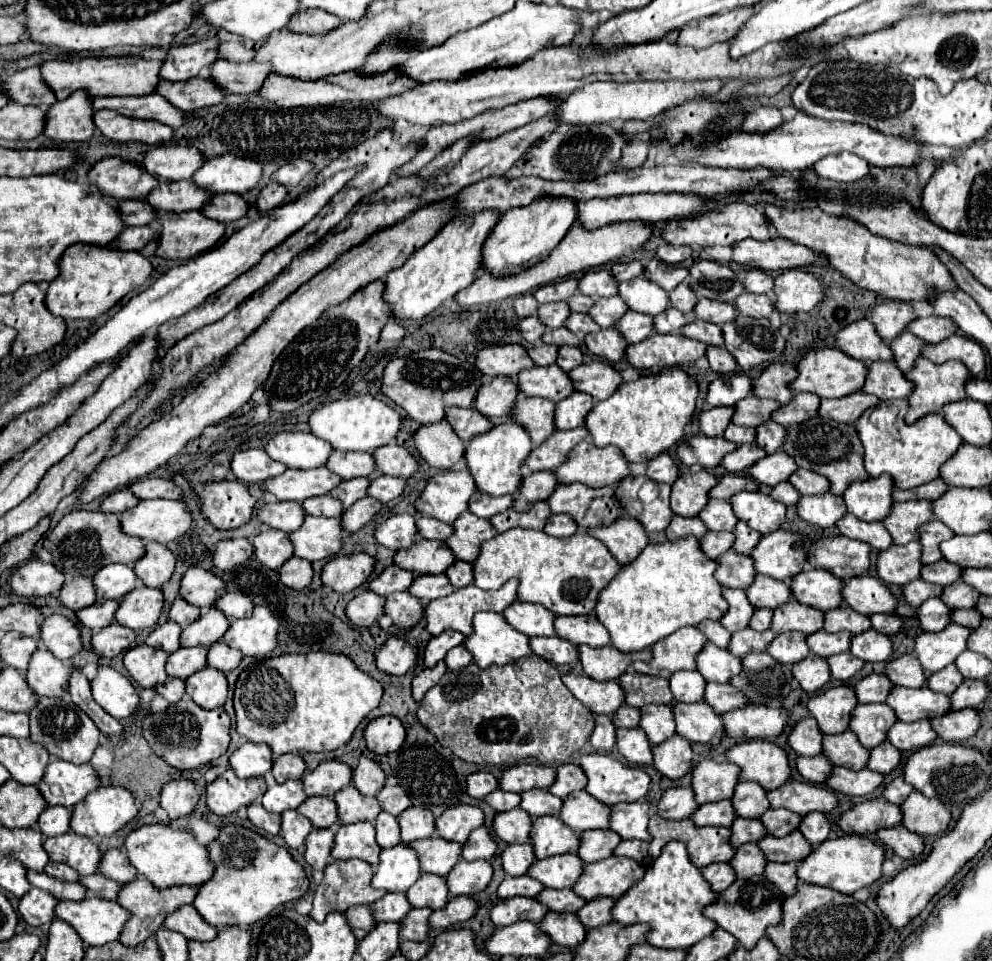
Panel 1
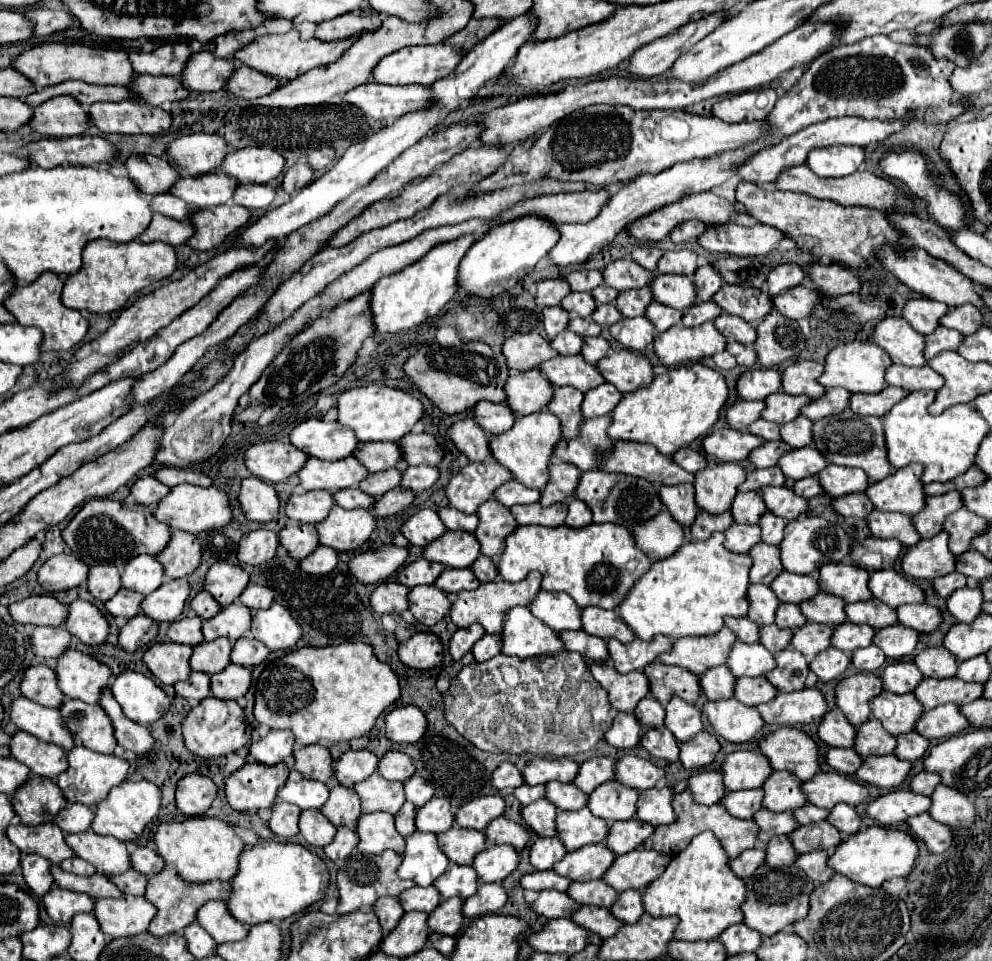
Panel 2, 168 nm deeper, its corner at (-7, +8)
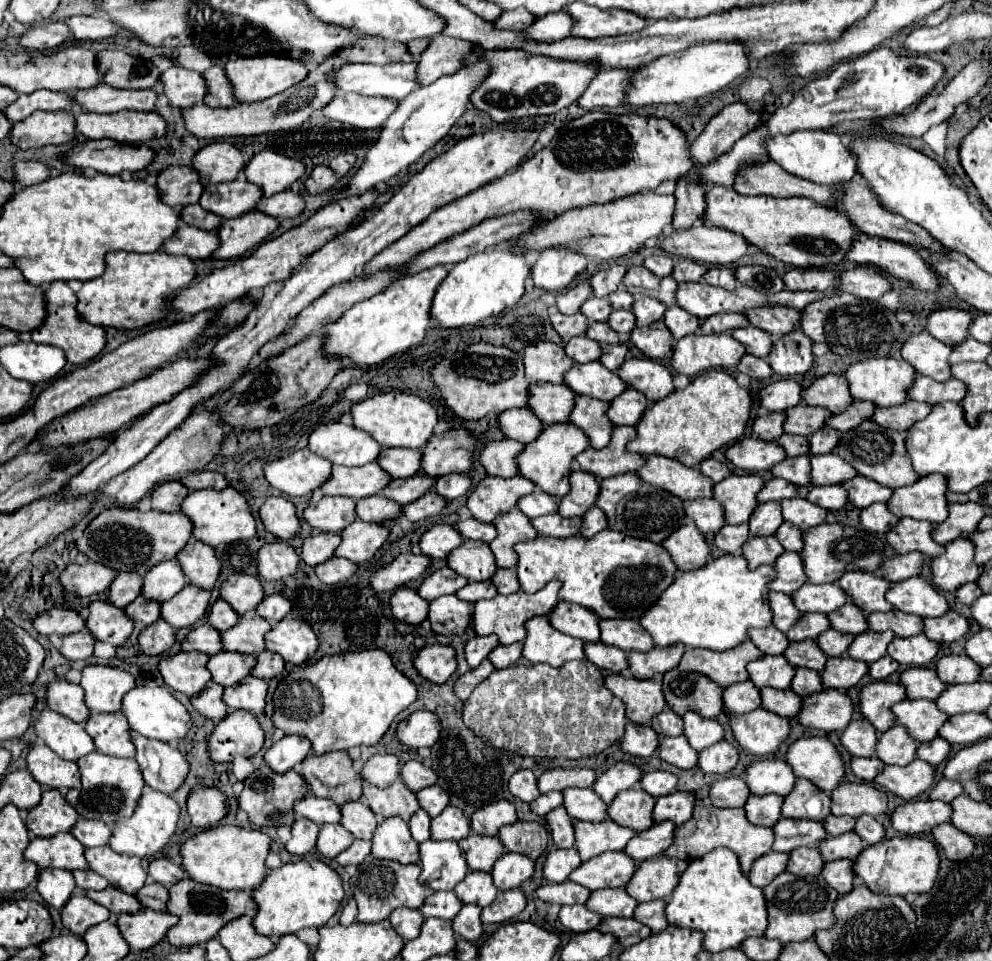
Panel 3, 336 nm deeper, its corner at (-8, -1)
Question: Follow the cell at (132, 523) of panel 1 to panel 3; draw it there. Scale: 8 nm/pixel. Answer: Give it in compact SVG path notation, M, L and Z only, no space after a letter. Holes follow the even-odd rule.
M226 487L222 491L214 489L200 489L190 491L186 499L182 501L180 509L194 525L192 537L206 543L206 545L220 545L220 543L232 543L238 539L248 539L256 535L256 521L246 505L246 499L232 487Z

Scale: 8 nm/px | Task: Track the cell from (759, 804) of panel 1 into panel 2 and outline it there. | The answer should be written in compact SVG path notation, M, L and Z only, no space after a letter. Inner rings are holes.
M773 772L763 784L765 808L771 812L797 810L807 804L805 792L801 790L801 780L789 772Z

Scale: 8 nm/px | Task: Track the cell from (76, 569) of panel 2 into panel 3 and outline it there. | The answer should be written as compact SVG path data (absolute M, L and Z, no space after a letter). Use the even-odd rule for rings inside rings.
M88 561L84 565L68 565L58 581L64 587L66 593L76 595L76 597L90 597L90 595L100 595L106 591L110 585L110 579L114 579L116 571L110 571L102 563Z

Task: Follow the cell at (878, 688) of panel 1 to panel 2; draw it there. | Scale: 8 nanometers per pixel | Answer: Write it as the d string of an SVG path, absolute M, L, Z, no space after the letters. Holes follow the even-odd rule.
M897 662L889 664L883 672L883 688L893 694L907 694L917 688L923 674L917 670L915 662Z

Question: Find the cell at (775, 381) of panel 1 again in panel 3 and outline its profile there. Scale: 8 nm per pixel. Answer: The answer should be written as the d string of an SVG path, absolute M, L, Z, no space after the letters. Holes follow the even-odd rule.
M824 375L814 379L802 391L802 401L824 407L830 413L838 413L846 407L846 403L852 403L850 393L846 391L846 379L840 375Z

